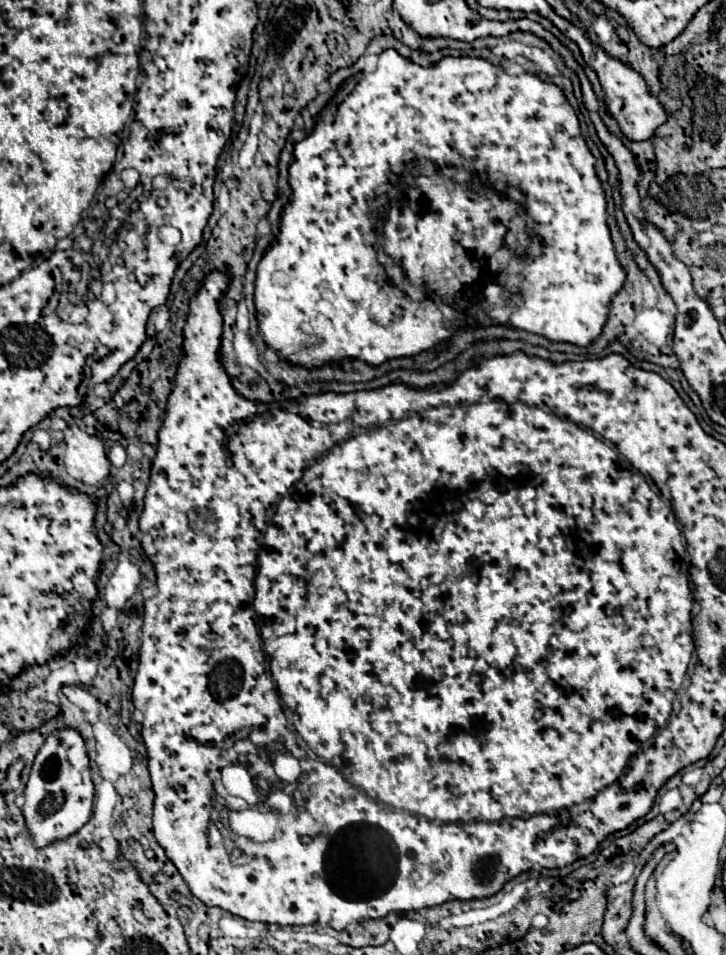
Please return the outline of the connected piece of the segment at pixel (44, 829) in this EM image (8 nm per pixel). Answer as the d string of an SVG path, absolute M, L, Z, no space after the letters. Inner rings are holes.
M58 729L46 737L36 755L24 797L26 801L22 813L34 847L46 847L54 841L64 841L88 823L92 817L94 785L90 777L90 759L84 749L84 739L78 731Z

